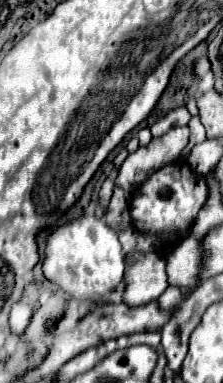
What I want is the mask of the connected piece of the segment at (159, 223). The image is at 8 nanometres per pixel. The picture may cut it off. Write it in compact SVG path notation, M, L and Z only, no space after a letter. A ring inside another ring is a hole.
M177 162L177 164L167 164L167 166L159 168L159 172L151 174L149 180L145 180L131 196L129 210L131 210L133 224L139 232L169 236L169 240L171 240L169 250L171 250L173 244L177 244L181 238L185 238L189 234L189 228L195 222L195 216L201 210L201 206L205 204L205 200L207 200L205 176L197 174L187 164Z

